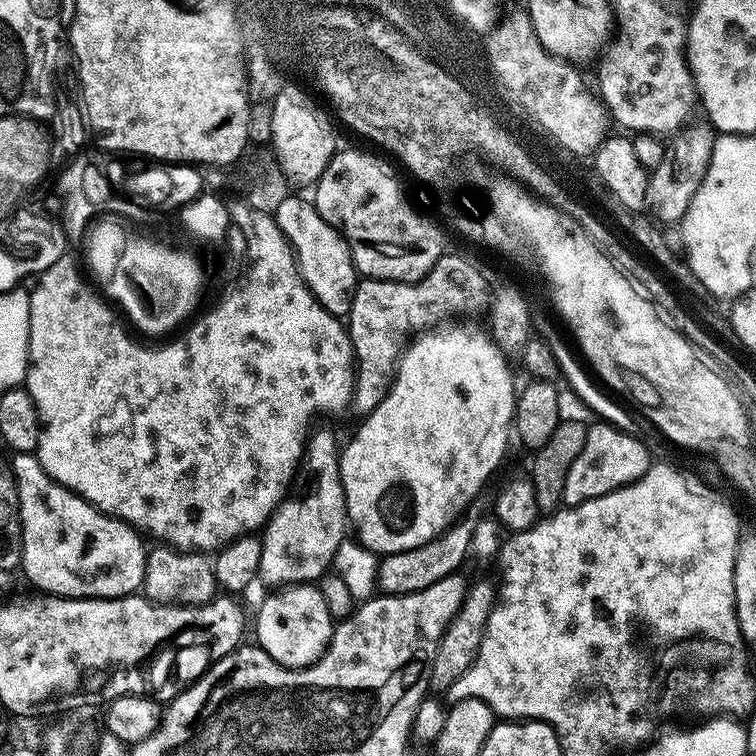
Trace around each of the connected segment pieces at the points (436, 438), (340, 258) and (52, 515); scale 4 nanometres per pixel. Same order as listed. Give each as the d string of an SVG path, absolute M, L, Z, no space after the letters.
M442 326L437 330L429 330L413 339L409 343L408 347L405 348L403 356L400 358L399 364L396 365L396 375L392 381L392 388L386 394L386 398L382 398L382 402L378 402L378 406L372 412L367 413L363 417L364 420L360 424L360 429L352 436L352 441L348 445L343 445L342 451L340 452L340 473L342 474L342 486L344 487L344 493L346 494L346 506L348 507L348 518L351 527L356 528L354 533L355 539L359 543L363 544L365 548L370 549L372 552L377 554L387 554L390 552L401 552L402 550L414 550L414 546L422 546L422 542L430 542L435 536L440 536L446 531L447 528L452 527L457 520L461 519L469 511L468 508L472 504L472 499L479 494L484 488L484 483L492 476L492 471L499 466L504 460L504 451L508 448L508 436L510 440L510 429L513 427L512 416L516 412L516 397L518 395L517 385L512 385L512 374L508 370L510 368L509 361L505 360L503 352L500 351L500 347L497 344L493 344L491 339L483 331L480 332L467 332L464 328L452 328L456 326Z
M284 196L274 209L276 224L292 246L300 273L316 300L326 311L341 318L347 317L350 306L354 302L358 273L352 261L352 251L344 235L322 214L318 214L315 203L311 199L303 200L300 196Z
M21 452L13 455L10 461L20 499L20 564L24 568L25 578L36 587L33 589L49 596L67 596L69 600L113 600L139 593L144 583L144 567L148 557L141 533L125 520L116 520L99 512L90 501L50 478L33 453Z

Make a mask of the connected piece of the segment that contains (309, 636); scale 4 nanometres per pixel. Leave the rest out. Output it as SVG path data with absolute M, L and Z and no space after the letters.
M315 583L293 584L273 591L256 612L255 643L274 662L287 668L309 668L332 641L334 621Z

